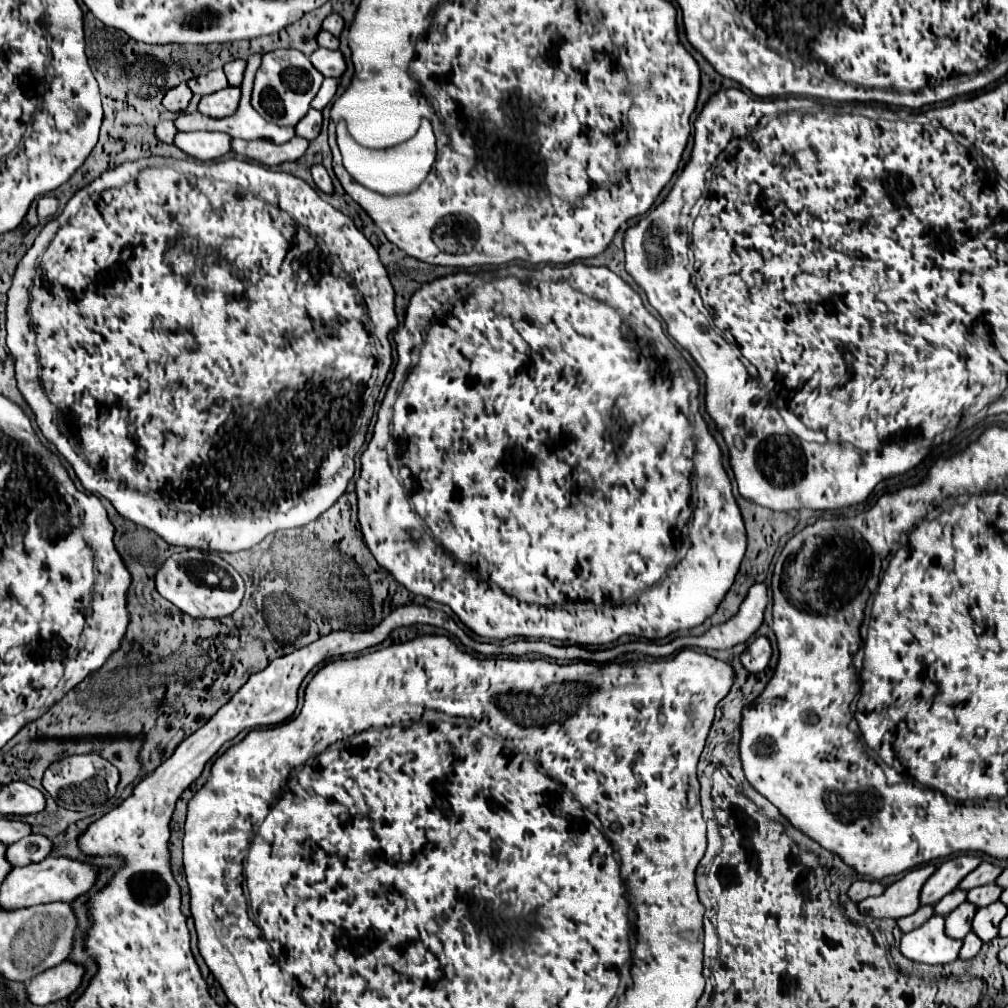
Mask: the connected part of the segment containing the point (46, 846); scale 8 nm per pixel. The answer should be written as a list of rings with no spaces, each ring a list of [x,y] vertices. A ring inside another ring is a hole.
[[[27,835],[19,843],[13,843],[7,847],[5,855],[11,863],[11,867],[23,867],[31,863],[43,861],[51,851],[51,839],[43,835]]]

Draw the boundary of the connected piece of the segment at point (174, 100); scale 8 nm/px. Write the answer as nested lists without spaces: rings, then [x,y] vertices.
[[[181,83],[181,85],[177,85],[177,87],[173,87],[173,89],[169,89],[167,93],[165,93],[165,97],[163,97],[163,107],[165,109],[169,109],[169,111],[185,111],[187,109],[187,105],[189,105],[189,99],[191,99],[191,89],[187,87],[187,83]]]

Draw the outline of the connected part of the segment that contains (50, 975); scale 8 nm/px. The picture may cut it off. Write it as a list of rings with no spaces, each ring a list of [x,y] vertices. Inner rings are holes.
[[[63,961],[27,983],[27,999],[31,999],[31,1003],[35,1005],[47,1005],[57,999],[63,999],[81,985],[81,977],[83,967]]]

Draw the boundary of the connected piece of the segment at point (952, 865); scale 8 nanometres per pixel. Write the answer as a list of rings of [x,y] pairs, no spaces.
[[[959,855],[941,863],[921,889],[921,905],[935,905],[937,901],[941,901],[947,893],[957,889],[961,879],[971,873],[979,863],[981,861],[973,855]]]

